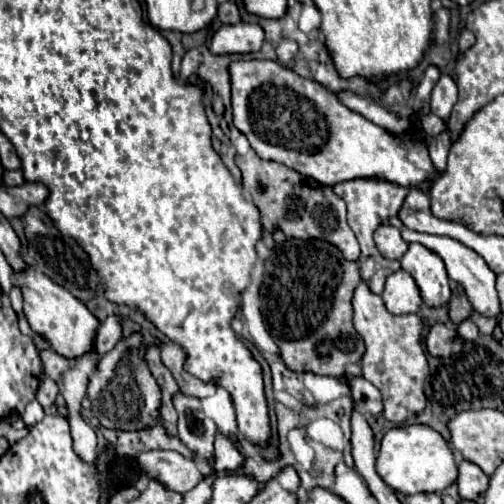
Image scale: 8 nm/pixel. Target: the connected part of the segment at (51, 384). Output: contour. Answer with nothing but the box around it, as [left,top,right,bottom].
[36,377,60,407]

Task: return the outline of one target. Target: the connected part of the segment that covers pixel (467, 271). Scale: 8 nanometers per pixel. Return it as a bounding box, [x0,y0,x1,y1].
[402,227,500,315]

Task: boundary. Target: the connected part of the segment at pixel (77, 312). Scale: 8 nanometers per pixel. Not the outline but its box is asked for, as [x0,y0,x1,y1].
[14,267,100,359]

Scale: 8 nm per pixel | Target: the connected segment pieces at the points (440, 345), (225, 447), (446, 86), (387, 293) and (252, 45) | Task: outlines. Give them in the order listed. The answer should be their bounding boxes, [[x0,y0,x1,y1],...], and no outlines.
[[426,323,462,357],[214,433,242,471],[430,75,458,121],[382,269,422,315],[210,23,264,55]]

